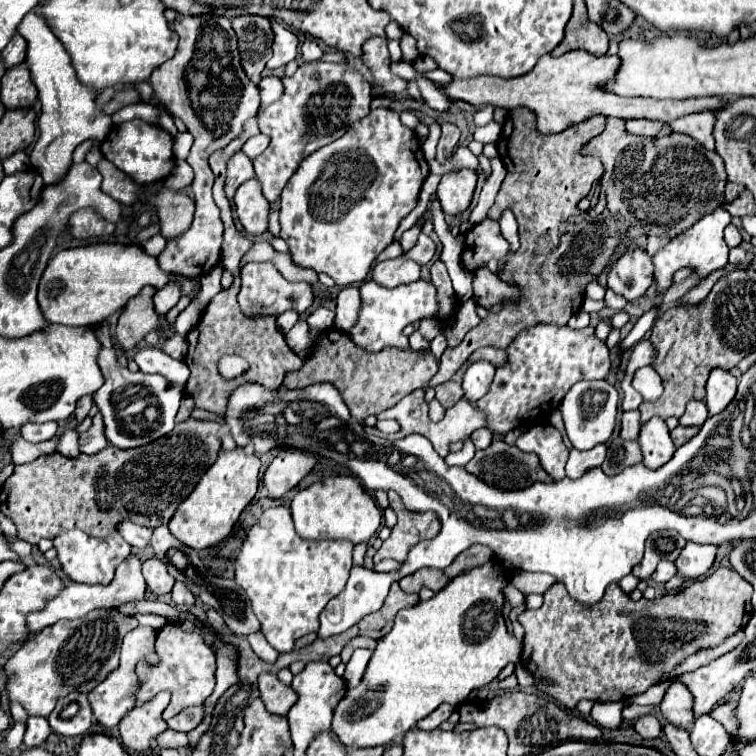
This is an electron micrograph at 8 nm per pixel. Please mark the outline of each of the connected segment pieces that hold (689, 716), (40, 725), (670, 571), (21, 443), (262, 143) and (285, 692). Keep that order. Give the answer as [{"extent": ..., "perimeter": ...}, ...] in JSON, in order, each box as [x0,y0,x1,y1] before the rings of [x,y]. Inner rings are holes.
[{"extent":[660,683,696,731],"perimeter":[[[672,683],[660,703],[662,715],[666,721],[670,721],[676,727],[682,727],[686,731],[692,729],[696,717],[694,717],[694,697],[692,693],[680,685],[680,683]]]},{"extent":[24,717,52,747],"perimeter":[[[28,717],[26,733],[24,733],[24,745],[26,747],[38,747],[48,739],[50,733],[52,733],[52,729],[50,729],[46,717]]]},{"extent":[650,561,676,583],"perimeter":[[[660,561],[656,571],[652,573],[650,581],[652,583],[668,583],[676,575],[676,565],[672,561]]]},{"extent":[10,437,56,465],"perimeter":[[[56,437],[42,441],[42,443],[30,443],[26,439],[18,439],[12,443],[10,451],[12,451],[12,463],[14,465],[22,465],[22,463],[30,463],[36,457],[44,455],[44,453],[54,453],[56,451]]]},{"extent":[242,135,270,159],"perimeter":[[[254,135],[254,137],[250,137],[246,143],[244,143],[244,147],[242,147],[242,151],[250,157],[250,159],[254,159],[254,157],[258,157],[258,155],[262,155],[264,151],[266,151],[266,147],[270,145],[270,139],[266,137],[266,135]]]},{"extent":[258,673,296,715],"perimeter":[[[264,673],[258,677],[260,687],[260,699],[264,701],[266,709],[276,715],[286,715],[290,705],[296,703],[296,691],[290,685],[284,685],[278,681],[276,675]]]}]

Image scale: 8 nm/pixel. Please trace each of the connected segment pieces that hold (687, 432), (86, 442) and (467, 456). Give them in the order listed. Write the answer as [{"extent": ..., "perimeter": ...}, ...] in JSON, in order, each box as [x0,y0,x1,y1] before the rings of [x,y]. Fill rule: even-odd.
[{"extent":[670,425,700,447],"perimeter":[[[678,425],[676,429],[670,431],[670,435],[672,435],[674,445],[680,447],[680,445],[684,445],[684,441],[690,441],[698,431],[700,431],[698,427],[680,427],[680,425]]]},{"extent":[80,415,108,453],"perimeter":[[[94,415],[94,423],[92,427],[80,435],[80,451],[82,453],[96,453],[100,449],[104,449],[108,445],[108,439],[104,435],[104,421],[102,421],[102,415]]]},{"extent":[446,437,474,467],"perimeter":[[[466,437],[464,439],[464,447],[458,451],[458,453],[448,453],[446,455],[446,461],[448,461],[448,465],[458,465],[458,467],[464,467],[470,459],[472,459],[472,453],[474,453],[474,447],[472,447],[472,439],[470,437]]]}]

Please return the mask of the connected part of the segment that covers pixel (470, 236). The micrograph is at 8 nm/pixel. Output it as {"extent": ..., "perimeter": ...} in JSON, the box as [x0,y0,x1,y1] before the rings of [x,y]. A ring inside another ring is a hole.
{"extent":[462,219,510,273],"perimeter":[[[484,219],[482,223],[474,225],[464,237],[464,251],[462,263],[466,271],[474,273],[488,265],[490,259],[504,261],[510,253],[508,241],[502,237],[500,227],[494,219]]]}

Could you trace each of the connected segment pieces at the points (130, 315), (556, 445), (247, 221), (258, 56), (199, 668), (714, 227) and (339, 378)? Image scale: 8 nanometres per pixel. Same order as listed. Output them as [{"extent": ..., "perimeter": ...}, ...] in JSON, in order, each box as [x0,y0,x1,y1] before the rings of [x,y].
[{"extent":[116,285,162,351],"perimeter":[[[146,285],[124,307],[124,311],[118,319],[118,325],[116,325],[116,339],[118,339],[118,345],[122,347],[122,351],[130,351],[136,345],[140,345],[140,341],[150,331],[162,333],[162,327],[160,327],[162,317],[156,313],[154,301],[152,301],[154,293],[156,293],[156,289]]]},{"extent":[516,423,568,479],"perimeter":[[[538,423],[534,427],[530,427],[528,431],[524,431],[518,441],[516,447],[522,451],[530,451],[536,453],[540,457],[540,463],[544,467],[544,471],[554,479],[564,479],[564,465],[568,461],[568,447],[562,441],[560,431],[552,425],[552,423]]]},{"extent":[234,179,270,235],"perimeter":[[[250,179],[244,185],[240,185],[234,197],[234,207],[242,227],[250,235],[262,235],[268,229],[270,203],[262,195],[260,183],[256,179]]]},{"extent":[232,15,272,85],"perimeter":[[[240,15],[232,19],[232,27],[238,35],[244,71],[258,85],[266,61],[272,57],[272,21],[260,15]]]},{"extent":[136,623,216,721],"perimeter":[[[166,623],[156,635],[156,655],[160,659],[156,665],[150,665],[148,661],[140,661],[136,665],[136,677],[140,681],[136,699],[140,703],[146,703],[154,699],[160,691],[170,691],[172,701],[164,711],[166,721],[186,707],[202,705],[208,693],[212,693],[214,683],[216,683],[214,681],[216,655],[206,645],[204,637],[196,631],[184,631],[178,623]]]},{"extent":[654,205,732,289],"perimeter":[[[718,205],[712,213],[704,215],[700,221],[696,221],[696,225],[692,225],[692,229],[680,233],[678,237],[674,237],[664,249],[660,249],[654,255],[654,277],[658,283],[658,289],[668,289],[672,285],[672,275],[674,271],[678,271],[680,267],[694,267],[696,275],[700,275],[700,279],[704,279],[710,271],[720,269],[728,263],[728,251],[730,247],[724,241],[724,227],[730,223],[732,215],[726,211],[724,205]]]},{"extent":[284,329,438,421],"perimeter":[[[326,329],[318,333],[314,341],[312,353],[304,359],[302,369],[290,371],[284,377],[284,387],[302,389],[320,381],[330,381],[344,395],[344,403],[348,405],[352,417],[356,421],[364,421],[368,415],[378,415],[388,407],[396,405],[404,399],[412,389],[424,389],[428,381],[436,375],[438,365],[434,355],[420,355],[412,351],[402,351],[398,347],[386,347],[378,353],[372,353],[364,347],[358,347],[352,337],[340,329]]]}]

